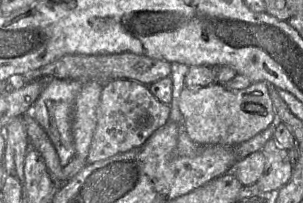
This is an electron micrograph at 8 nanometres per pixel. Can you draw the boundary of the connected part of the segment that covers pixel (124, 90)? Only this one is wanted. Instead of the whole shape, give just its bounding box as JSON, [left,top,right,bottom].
[87,79,170,164]

